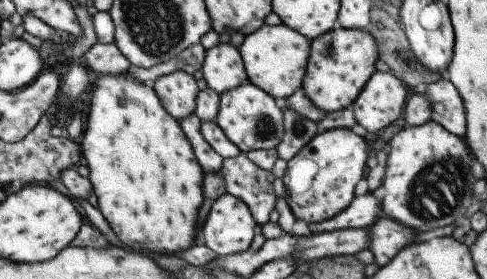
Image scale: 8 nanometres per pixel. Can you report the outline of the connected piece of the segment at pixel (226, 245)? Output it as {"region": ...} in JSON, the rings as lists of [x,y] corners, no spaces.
{"region":[[[223,194],[212,204],[202,233],[206,247],[219,255],[247,251],[258,226],[244,201]]]}

